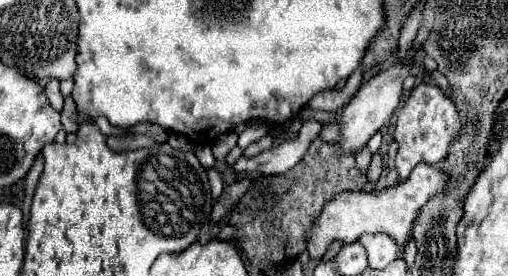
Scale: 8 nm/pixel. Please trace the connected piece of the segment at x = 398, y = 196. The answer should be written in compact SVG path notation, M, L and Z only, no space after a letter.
M421 163L419 167L415 167L411 171L407 181L399 181L397 185L393 185L389 189L369 191L369 193L363 191L363 189L361 191L337 193L331 201L327 201L327 205L317 215L317 221L313 221L311 231L307 233L307 253L309 253L309 257L311 259L321 259L331 241L341 239L343 243L353 243L361 235L365 235L365 231L379 231L379 233L393 235L395 241L399 243L399 247L403 247L405 241L409 239L411 231L413 231L413 221L415 221L417 211L427 203L429 197L443 191L445 183L447 183L445 173L441 173L435 167L429 167L429 165Z

